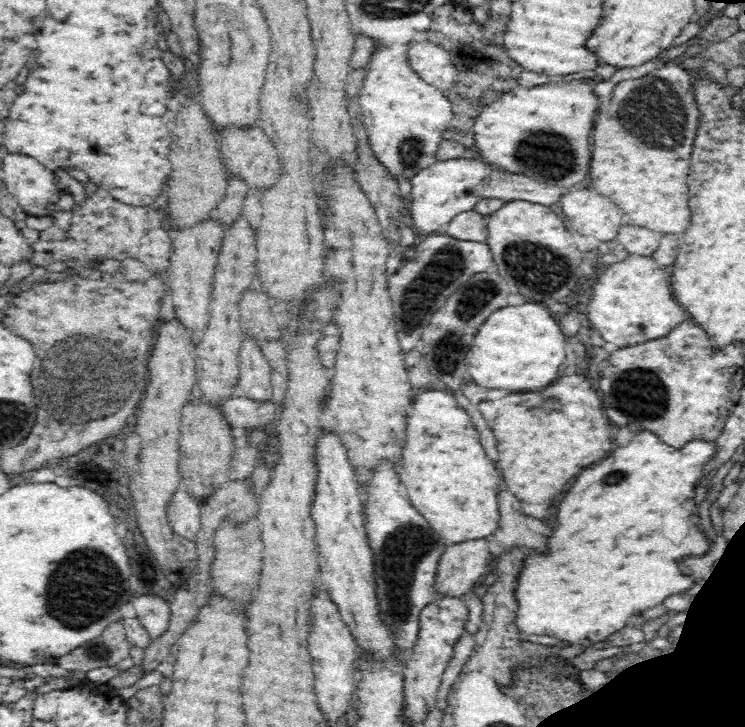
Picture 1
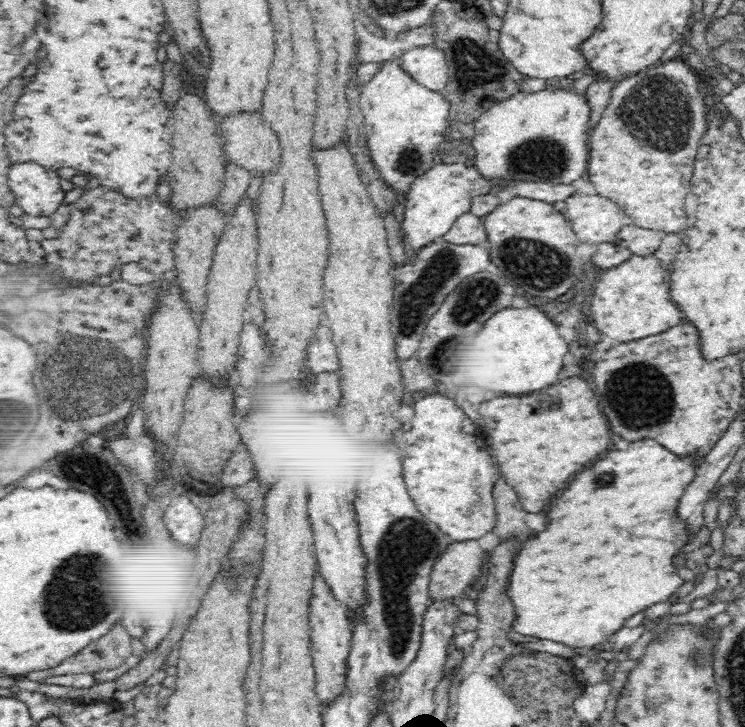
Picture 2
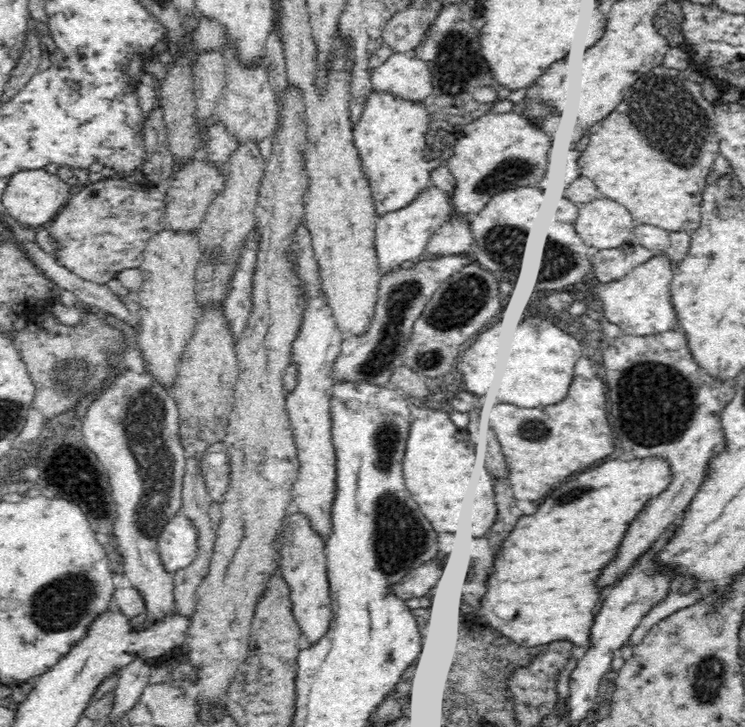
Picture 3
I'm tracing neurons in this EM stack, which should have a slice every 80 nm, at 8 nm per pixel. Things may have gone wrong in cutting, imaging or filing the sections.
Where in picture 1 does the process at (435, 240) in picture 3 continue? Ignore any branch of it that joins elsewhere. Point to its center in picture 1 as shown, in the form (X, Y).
(472, 225)

